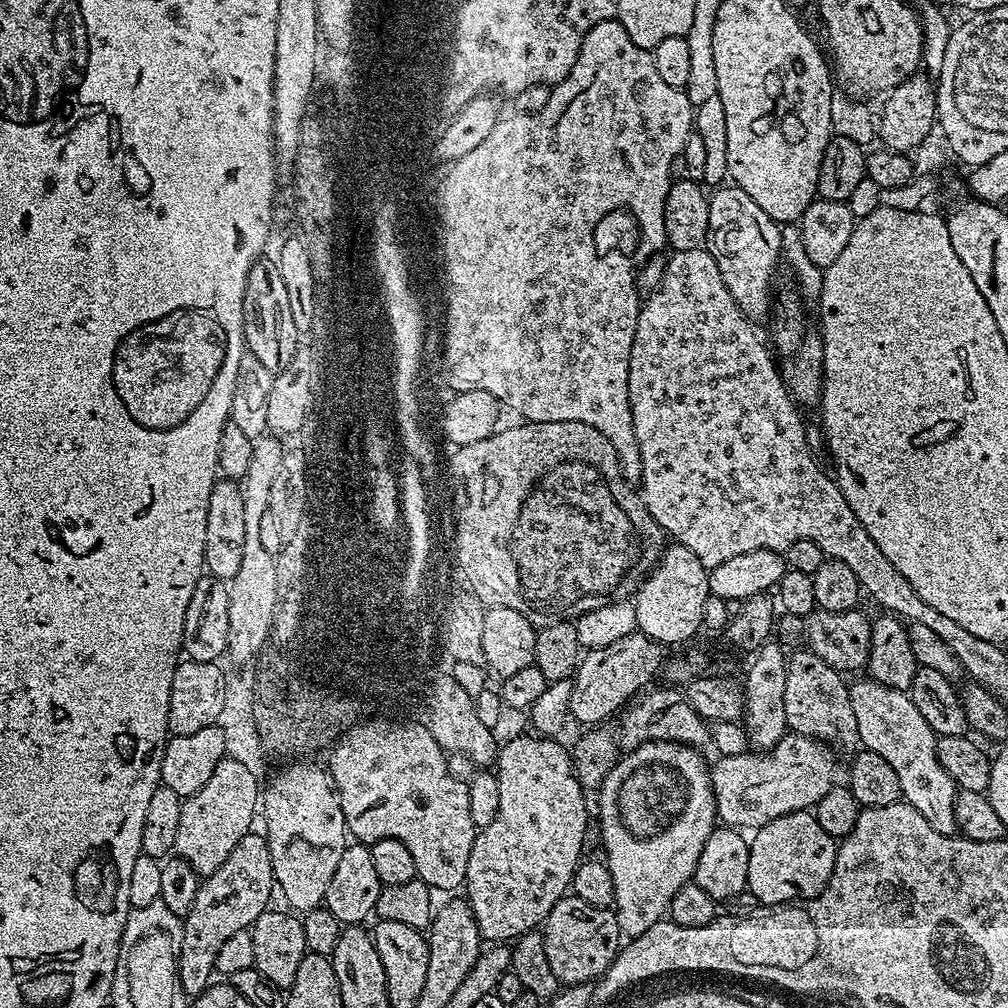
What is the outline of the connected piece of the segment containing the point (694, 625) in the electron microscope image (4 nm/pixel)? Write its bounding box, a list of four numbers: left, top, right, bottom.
[634,542,710,646]

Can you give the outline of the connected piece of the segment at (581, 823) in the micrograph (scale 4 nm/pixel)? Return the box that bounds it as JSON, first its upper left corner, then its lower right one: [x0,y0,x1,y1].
[466,734,590,942]

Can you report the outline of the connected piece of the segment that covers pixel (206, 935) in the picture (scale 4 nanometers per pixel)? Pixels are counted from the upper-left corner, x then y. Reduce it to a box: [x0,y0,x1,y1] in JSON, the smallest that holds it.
[178,830,274,986]

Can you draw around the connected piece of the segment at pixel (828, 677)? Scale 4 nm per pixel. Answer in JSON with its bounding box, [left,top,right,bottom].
[784,650,856,746]

